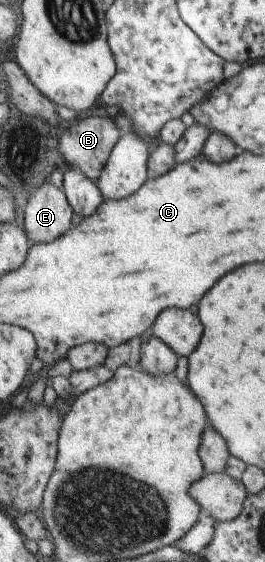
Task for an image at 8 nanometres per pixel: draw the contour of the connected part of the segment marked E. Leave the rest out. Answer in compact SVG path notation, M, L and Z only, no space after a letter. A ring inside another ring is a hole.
M48 182L35 189L34 196L27 200L23 210L23 227L31 246L52 242L68 232L74 213L67 193L54 184Z

